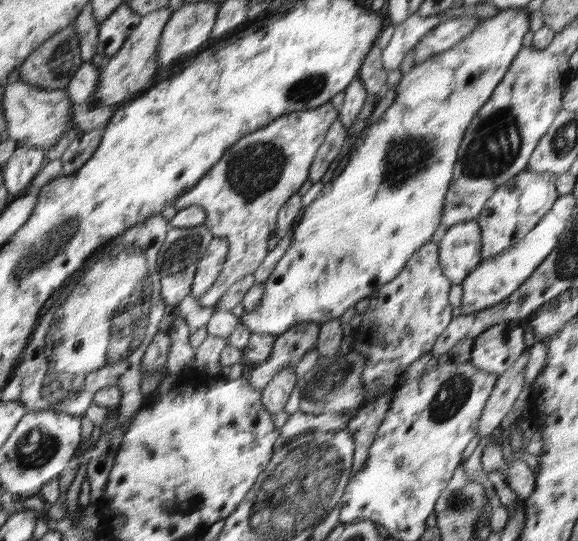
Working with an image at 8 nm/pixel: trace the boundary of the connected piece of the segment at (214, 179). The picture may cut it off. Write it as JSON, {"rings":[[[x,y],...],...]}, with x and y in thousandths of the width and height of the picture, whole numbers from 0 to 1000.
{"rings":[[[574,189],[478,218],[467,231],[429,248],[429,255],[410,259],[332,348],[301,372],[299,381],[308,390],[348,381],[356,390],[351,414],[372,440],[389,440],[398,449],[386,499],[365,532],[341,555],[344,566],[374,566],[408,519],[436,506],[453,488],[465,466],[460,451],[478,425],[481,390],[529,336],[547,279],[585,218],[587,205]]]}

